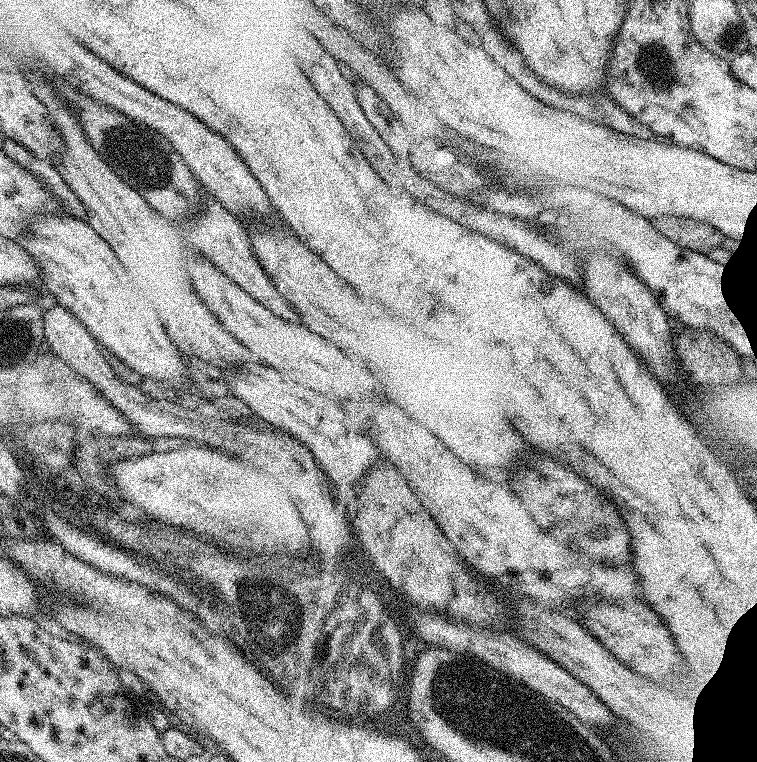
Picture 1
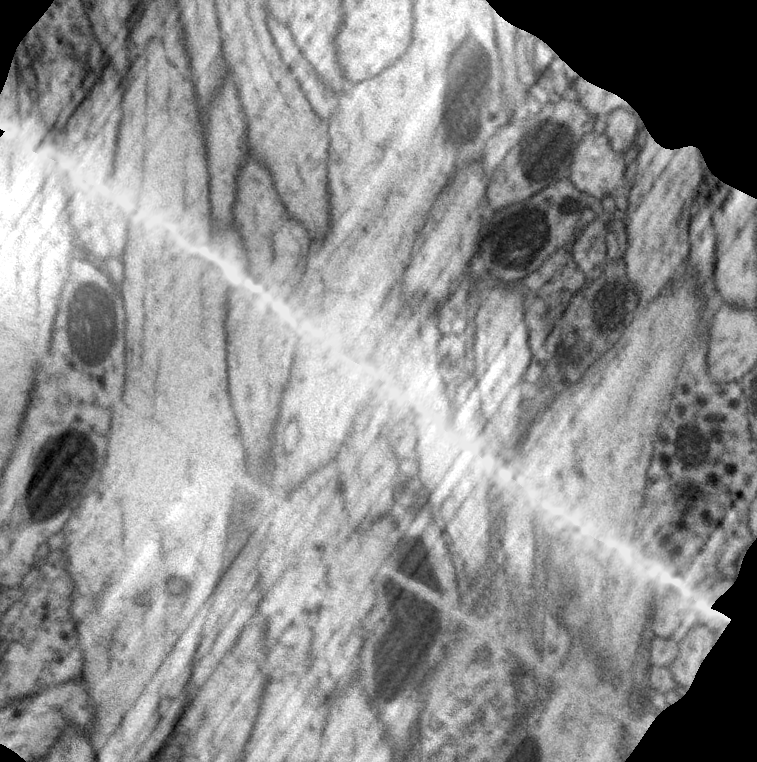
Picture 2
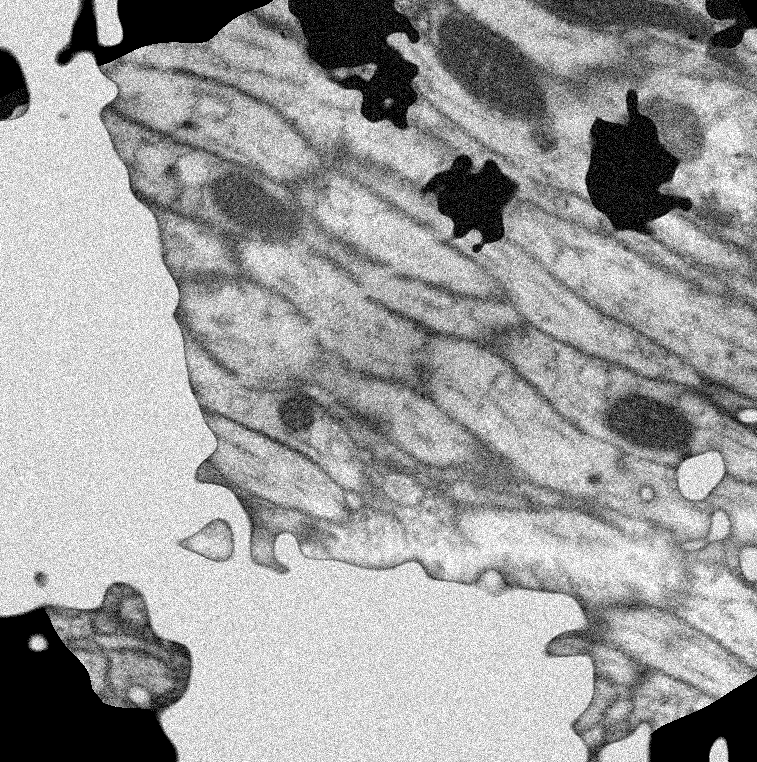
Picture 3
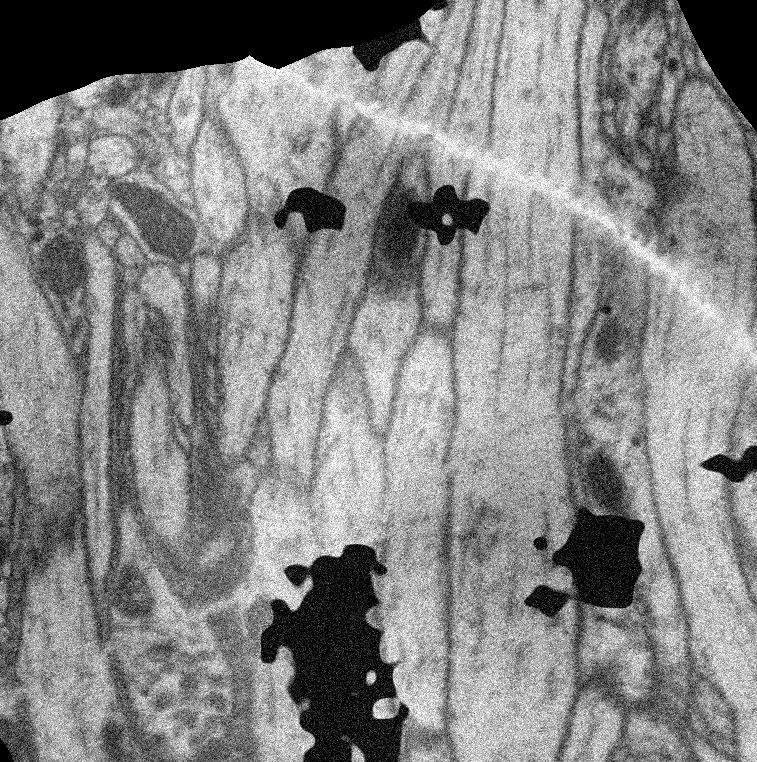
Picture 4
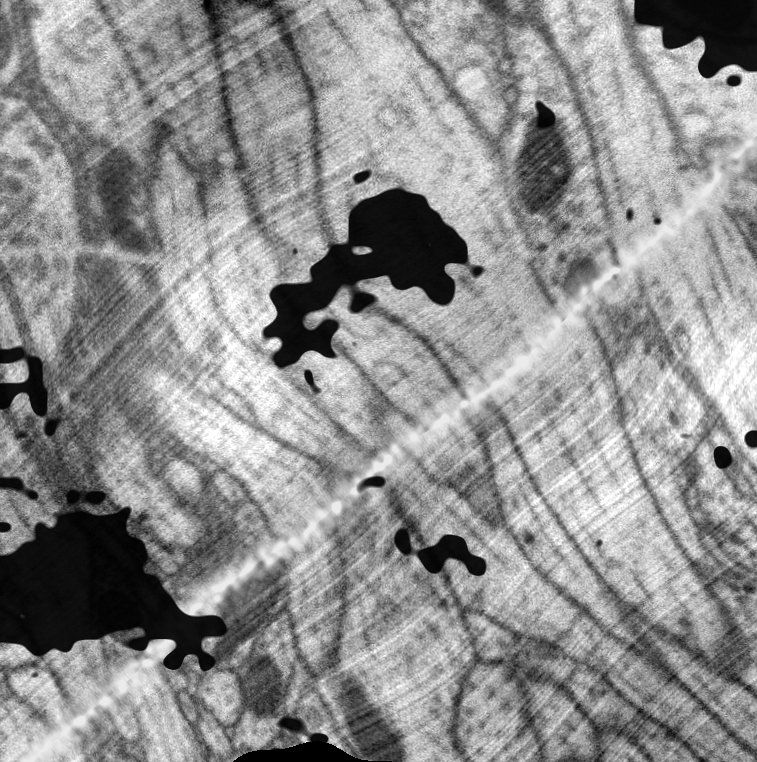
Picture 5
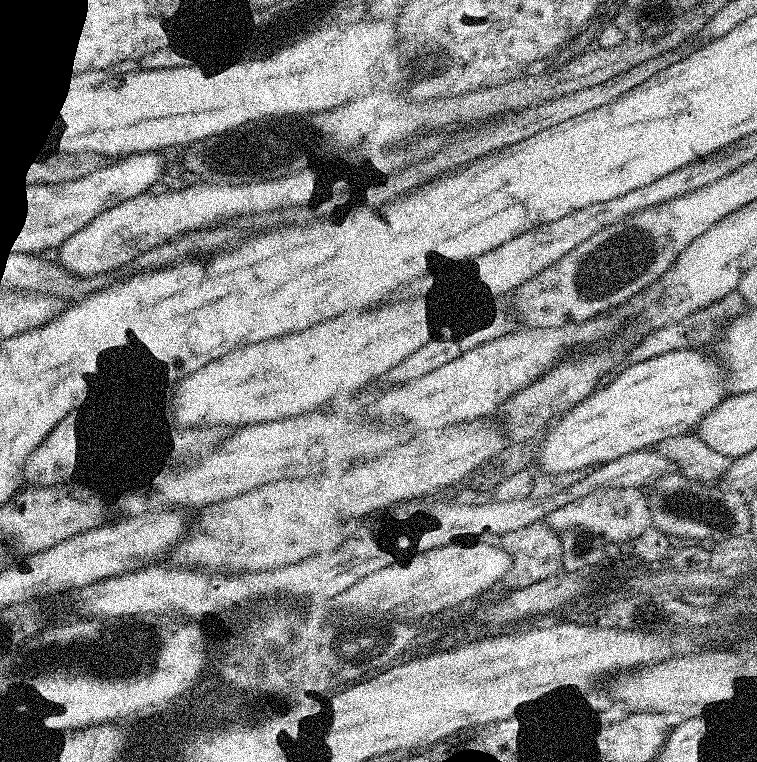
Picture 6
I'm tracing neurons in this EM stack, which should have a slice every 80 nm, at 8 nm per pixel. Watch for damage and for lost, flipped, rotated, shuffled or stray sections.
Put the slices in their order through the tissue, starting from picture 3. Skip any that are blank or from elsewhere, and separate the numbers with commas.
3, 6, 1, 4, 5, 2

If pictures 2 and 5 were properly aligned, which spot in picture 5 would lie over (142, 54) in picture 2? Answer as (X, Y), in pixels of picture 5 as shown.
(661, 563)

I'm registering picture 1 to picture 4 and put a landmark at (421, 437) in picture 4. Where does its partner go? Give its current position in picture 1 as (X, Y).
(320, 297)

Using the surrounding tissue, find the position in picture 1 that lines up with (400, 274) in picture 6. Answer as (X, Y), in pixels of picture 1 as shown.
(335, 244)

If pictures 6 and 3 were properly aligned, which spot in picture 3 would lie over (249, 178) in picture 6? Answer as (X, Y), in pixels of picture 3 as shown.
(458, 74)

